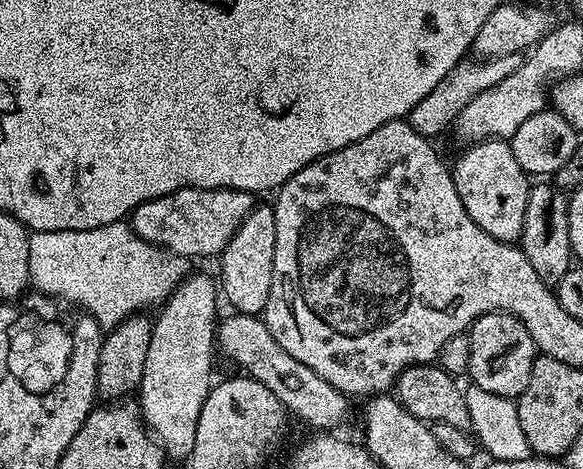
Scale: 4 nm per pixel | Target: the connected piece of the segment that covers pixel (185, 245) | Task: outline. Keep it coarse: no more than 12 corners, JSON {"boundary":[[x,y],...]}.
{"boundary":[[184,187],[136,207],[140,239],[217,257],[254,196]]}

